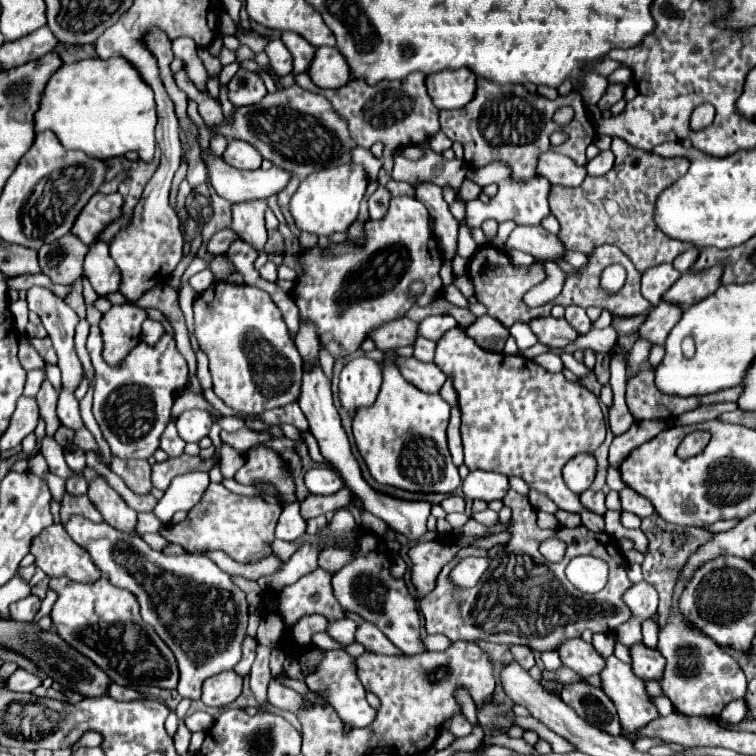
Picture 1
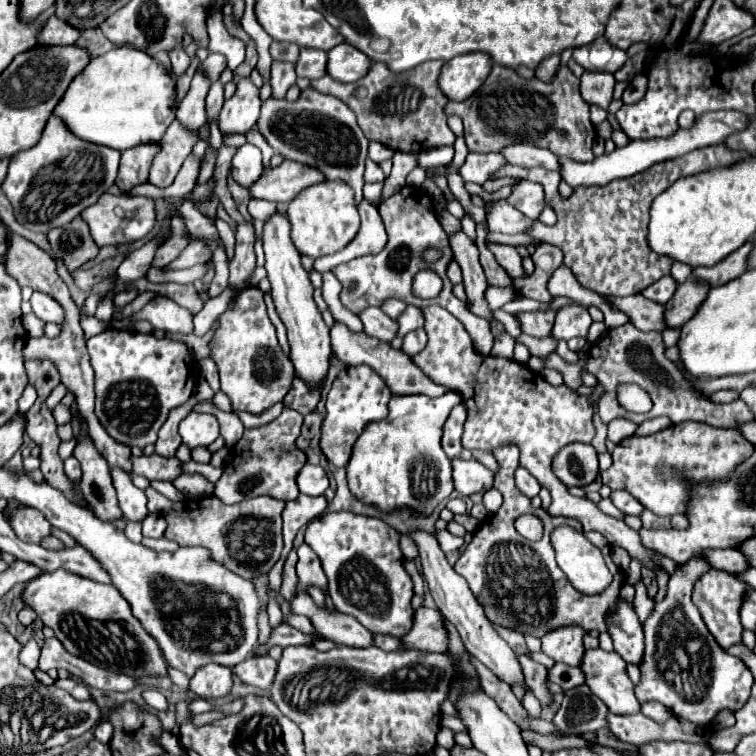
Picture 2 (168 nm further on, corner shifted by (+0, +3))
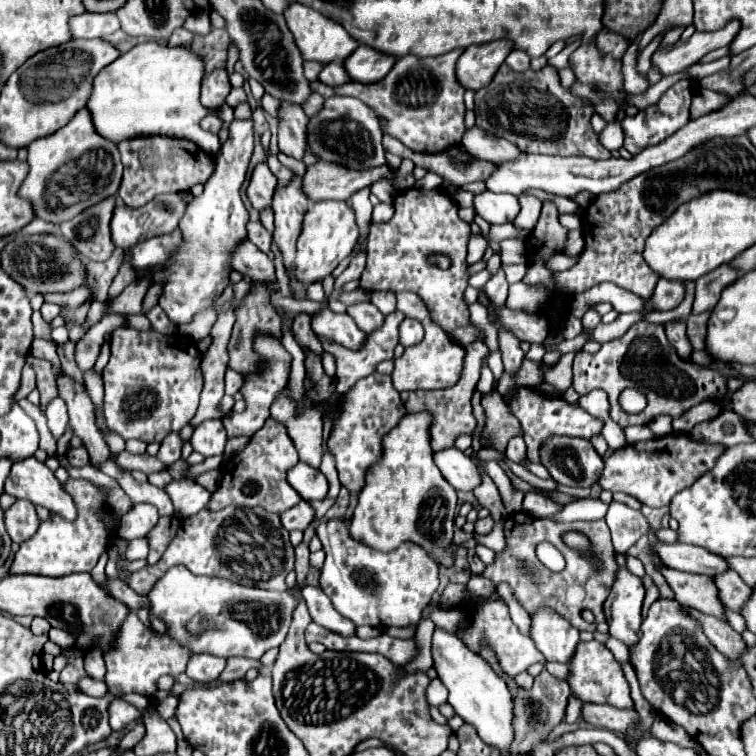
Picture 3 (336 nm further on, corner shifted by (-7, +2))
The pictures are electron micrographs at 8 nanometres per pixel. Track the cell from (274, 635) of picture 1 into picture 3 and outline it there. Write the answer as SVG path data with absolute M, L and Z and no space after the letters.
M306 585L302 589L302 597L308 605L308 611L310 611L310 617L314 623L318 623L318 625L322 625L334 633L340 633L340 635L354 635L356 625L350 619L342 617L334 609L330 597L326 597L326 593L322 593L320 587Z

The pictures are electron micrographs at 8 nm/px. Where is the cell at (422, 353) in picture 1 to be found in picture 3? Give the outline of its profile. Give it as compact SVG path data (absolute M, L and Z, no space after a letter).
M404 319L398 327L398 333L400 333L400 343L404 347L410 347L410 345L416 345L422 341L424 337L424 329L420 325L420 321L416 319Z

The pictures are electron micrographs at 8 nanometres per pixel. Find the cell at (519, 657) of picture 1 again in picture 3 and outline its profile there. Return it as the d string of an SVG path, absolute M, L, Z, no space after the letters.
M546 669L534 677L530 697L518 697L520 705L514 705L514 753L532 753L534 745L546 741L554 727L564 721L566 701L570 697L570 687L564 679L552 677Z

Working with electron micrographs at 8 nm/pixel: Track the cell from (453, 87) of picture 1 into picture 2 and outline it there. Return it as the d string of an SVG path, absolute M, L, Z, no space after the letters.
M483 54L455 56L455 60L443 64L439 74L439 88L449 100L465 100L485 82L491 72L491 60Z

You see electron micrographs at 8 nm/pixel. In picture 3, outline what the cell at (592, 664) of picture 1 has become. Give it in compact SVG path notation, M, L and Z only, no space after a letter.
M550 607L538 609L530 619L530 639L536 643L536 649L544 653L546 661L568 663L580 641L578 629Z

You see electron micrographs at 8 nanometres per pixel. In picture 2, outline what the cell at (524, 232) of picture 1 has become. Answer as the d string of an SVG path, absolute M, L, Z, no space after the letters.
M495 200L493 210L487 214L489 230L503 234L527 234L533 226L533 220L527 220L517 208L509 206L505 200Z

